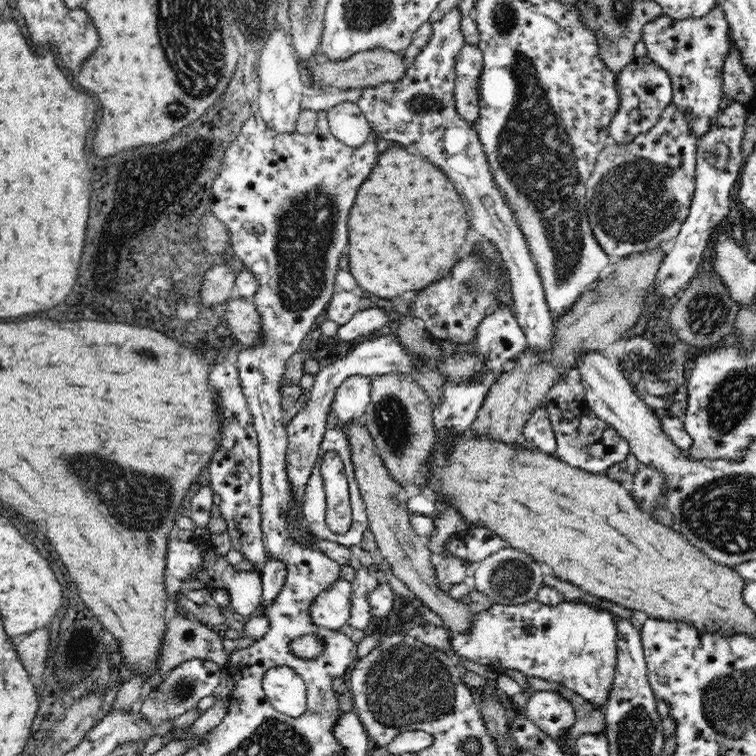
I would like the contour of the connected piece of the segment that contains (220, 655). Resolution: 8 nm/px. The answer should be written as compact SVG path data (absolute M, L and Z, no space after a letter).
M177 608L170 609L167 618L166 632L164 633L159 655L155 660L157 664L157 676L165 677L173 668L176 668L186 660L199 658L206 660L210 665L226 667L229 662L229 656L224 651L222 638L208 627L200 622L192 621L178 613Z

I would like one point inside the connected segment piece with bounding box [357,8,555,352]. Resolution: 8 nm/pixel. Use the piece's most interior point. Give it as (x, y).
(419, 112)

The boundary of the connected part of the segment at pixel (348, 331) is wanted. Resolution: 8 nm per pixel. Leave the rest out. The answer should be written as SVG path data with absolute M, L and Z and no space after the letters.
M372 306L370 308L359 310L354 314L352 320L347 324L339 326L336 336L330 340L328 348L332 348L338 342L351 342L352 340L362 340L365 336L373 336L382 333L387 329L390 323L389 314L382 308Z

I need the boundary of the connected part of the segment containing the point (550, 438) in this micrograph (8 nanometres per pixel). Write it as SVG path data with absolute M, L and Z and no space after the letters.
M545 407L534 409L525 424L521 439L530 441L534 448L548 455L555 454L555 432L551 427L550 417Z

